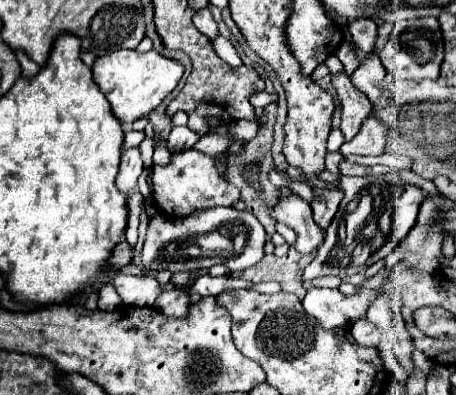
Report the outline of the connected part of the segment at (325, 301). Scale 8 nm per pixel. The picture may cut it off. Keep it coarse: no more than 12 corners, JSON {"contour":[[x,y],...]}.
{"contour":[[387,268],[352,296],[310,288],[304,310],[330,328],[350,328],[366,316]]}

